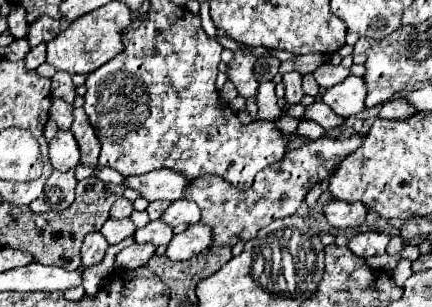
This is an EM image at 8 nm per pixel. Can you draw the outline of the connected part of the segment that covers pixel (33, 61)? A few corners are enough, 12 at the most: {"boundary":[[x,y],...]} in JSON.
{"boundary":[[46,44],[34,46],[26,56],[26,68],[36,70],[46,60]]}

